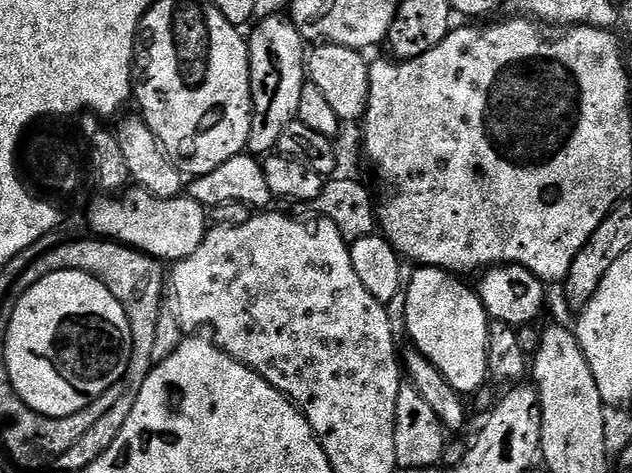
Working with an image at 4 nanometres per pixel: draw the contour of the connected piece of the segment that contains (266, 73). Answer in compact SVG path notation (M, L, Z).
M289 17L264 18L257 23L254 31L249 31L250 43L250 131L246 141L246 150L255 156L266 156L277 147L280 136L284 136L284 128L292 124L298 116L300 96L308 84L306 60L308 46L302 33L294 27Z

